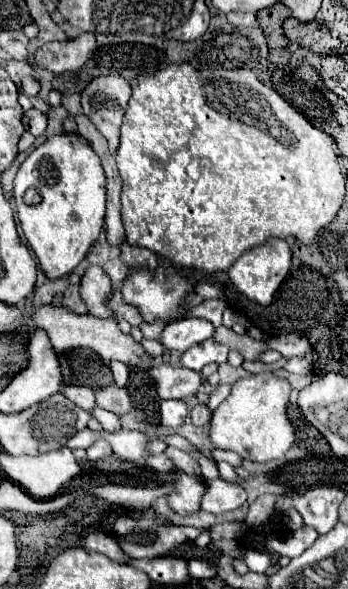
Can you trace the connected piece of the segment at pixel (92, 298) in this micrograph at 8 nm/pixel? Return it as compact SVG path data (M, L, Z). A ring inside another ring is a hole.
M95 264L87 266L87 270L79 282L79 292L89 310L87 314L91 314L95 318L103 318L103 320L115 318L115 312L107 306L107 300L111 298L115 288L111 284L111 278L107 276L107 272L101 266L95 266Z

